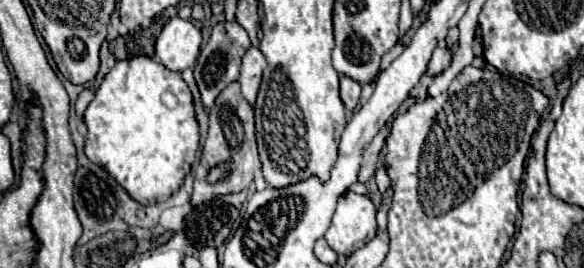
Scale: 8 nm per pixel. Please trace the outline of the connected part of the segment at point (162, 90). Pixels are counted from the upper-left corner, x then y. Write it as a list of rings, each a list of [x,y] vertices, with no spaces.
[[[133,57],[119,61],[99,85],[95,99],[85,111],[87,125],[87,141],[85,155],[105,171],[141,205],[161,203],[169,199],[185,181],[191,165],[195,161],[195,153],[199,149],[199,123],[195,119],[193,95],[187,83],[173,71],[167,71],[163,63],[157,63],[151,57]]]

